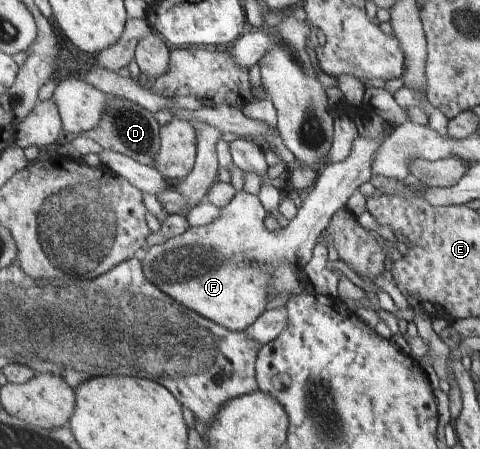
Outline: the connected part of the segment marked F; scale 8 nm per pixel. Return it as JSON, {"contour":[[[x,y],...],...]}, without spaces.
{"contour":[[[388,122],[388,125],[389,130],[385,138],[358,137],[347,160],[339,164],[326,164],[320,169],[314,187],[305,191],[297,216],[290,221],[288,227],[277,232],[267,230],[267,226],[263,226],[263,217],[268,211],[263,206],[259,195],[238,192],[229,206],[222,207],[223,212],[215,222],[205,226],[189,226],[182,235],[153,244],[146,252],[141,253],[141,264],[147,280],[151,280],[173,300],[189,306],[197,314],[224,326],[227,330],[245,331],[245,328],[249,328],[267,310],[267,304],[271,299],[269,284],[271,284],[271,278],[275,278],[275,272],[281,270],[281,266],[305,268],[313,258],[313,250],[319,237],[329,228],[333,215],[346,208],[349,198],[361,184],[371,181],[375,154],[398,127],[395,122]]]}

